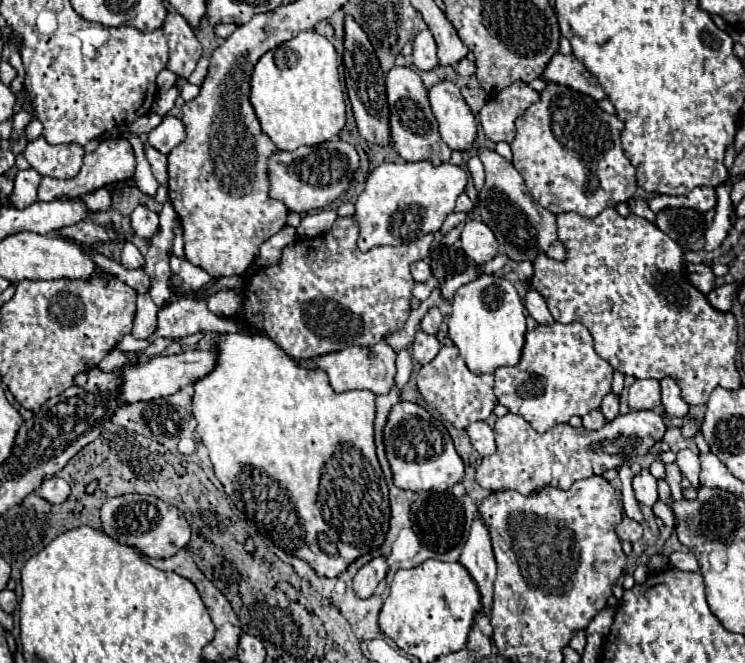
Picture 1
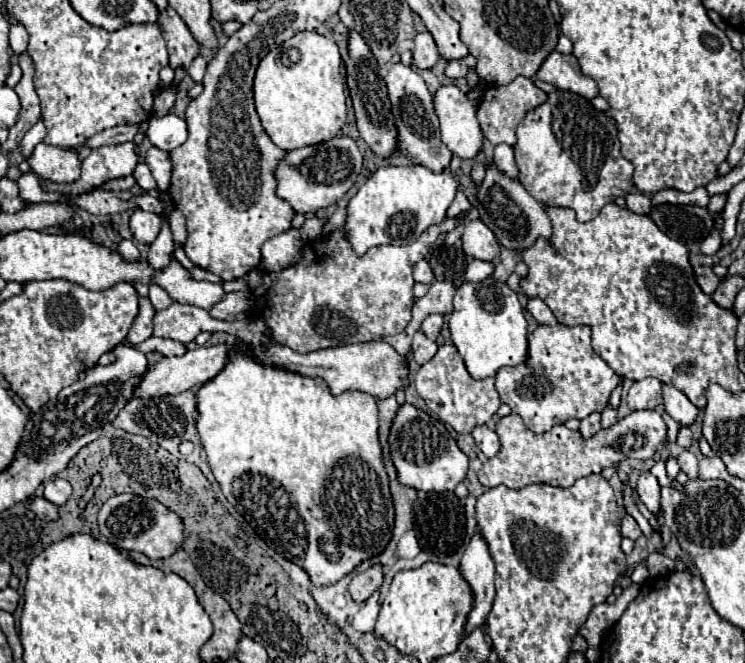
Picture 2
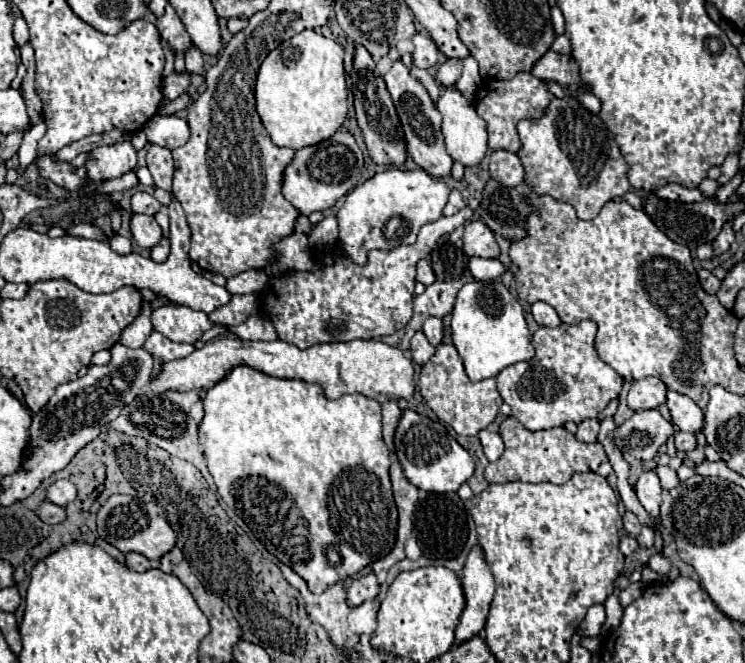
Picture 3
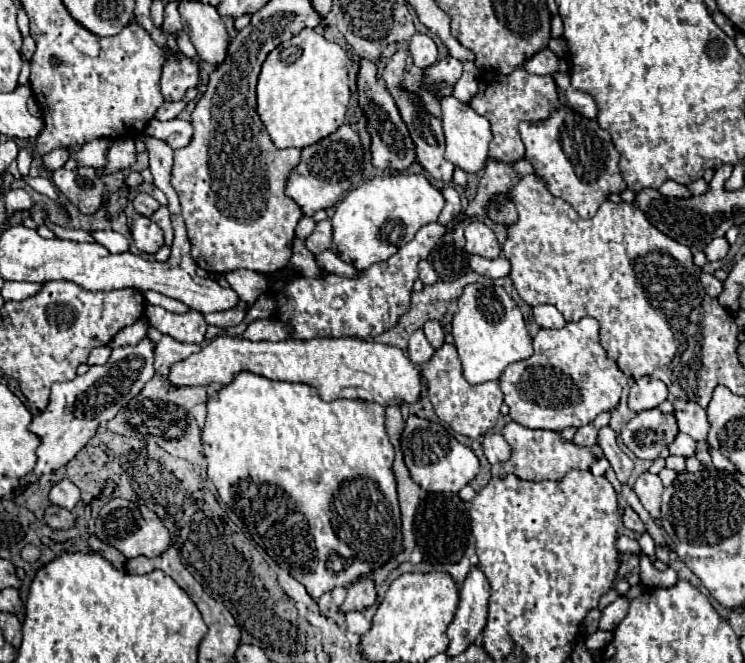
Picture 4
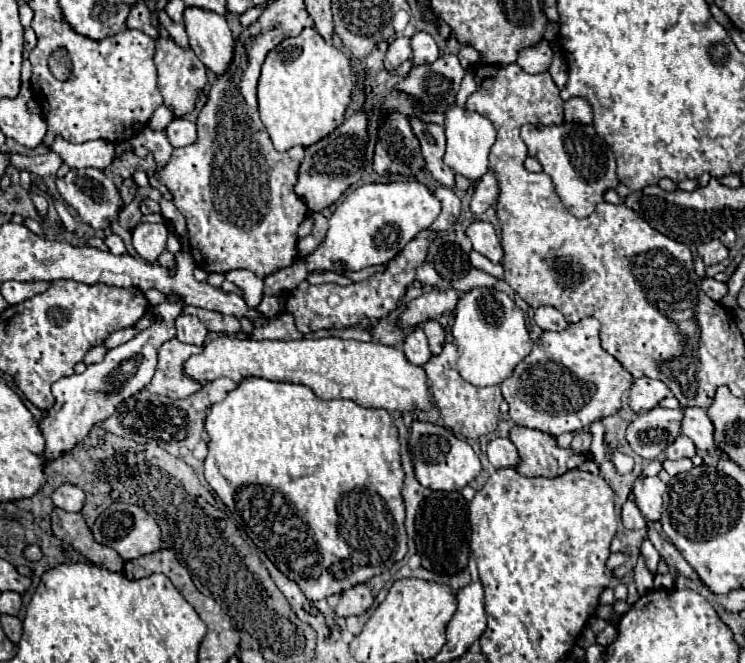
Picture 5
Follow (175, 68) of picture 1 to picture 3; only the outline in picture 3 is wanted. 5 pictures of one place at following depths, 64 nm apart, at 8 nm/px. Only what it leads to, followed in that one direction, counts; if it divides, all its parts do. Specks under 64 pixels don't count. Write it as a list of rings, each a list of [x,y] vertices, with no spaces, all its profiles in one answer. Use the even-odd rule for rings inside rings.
[[[166,4],[166,12],[164,12],[162,18],[158,18],[156,26],[158,26],[162,38],[170,44],[170,48],[174,52],[176,50],[186,52],[186,48],[192,46],[192,40],[190,40],[188,32],[184,30],[184,24],[180,22],[180,18],[178,18],[176,10],[172,8],[172,4]]]

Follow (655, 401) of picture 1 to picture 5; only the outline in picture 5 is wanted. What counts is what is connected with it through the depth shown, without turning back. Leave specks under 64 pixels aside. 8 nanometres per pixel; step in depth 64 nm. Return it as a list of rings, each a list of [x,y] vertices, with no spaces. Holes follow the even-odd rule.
[[[638,378],[634,380],[630,388],[630,408],[634,412],[646,412],[652,410],[668,396],[670,388],[662,380],[652,380],[652,378]]]

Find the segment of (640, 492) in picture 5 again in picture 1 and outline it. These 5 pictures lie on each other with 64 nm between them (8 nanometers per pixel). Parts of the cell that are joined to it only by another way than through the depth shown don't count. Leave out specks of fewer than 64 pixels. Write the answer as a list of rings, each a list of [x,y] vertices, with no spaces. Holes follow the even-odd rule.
[[[640,470],[640,474],[634,476],[632,480],[636,498],[640,504],[644,506],[654,506],[654,502],[658,500],[658,490],[656,490],[656,478],[648,472],[648,470]]]

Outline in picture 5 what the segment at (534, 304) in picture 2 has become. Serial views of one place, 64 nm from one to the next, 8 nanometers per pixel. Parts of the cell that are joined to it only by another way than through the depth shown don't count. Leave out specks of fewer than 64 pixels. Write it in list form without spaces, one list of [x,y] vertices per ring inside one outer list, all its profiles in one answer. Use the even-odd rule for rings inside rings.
[[[550,306],[536,308],[536,312],[534,312],[534,322],[536,322],[542,330],[554,330],[554,332],[562,332],[562,330],[566,330],[566,326],[568,326],[568,322],[564,320],[564,316],[562,316],[556,308],[550,308]]]

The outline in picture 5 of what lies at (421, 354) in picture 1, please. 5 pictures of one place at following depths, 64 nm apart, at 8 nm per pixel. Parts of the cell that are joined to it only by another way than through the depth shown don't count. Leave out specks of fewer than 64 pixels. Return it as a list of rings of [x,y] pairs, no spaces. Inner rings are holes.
[[[414,328],[406,338],[404,338],[404,356],[416,364],[416,366],[424,366],[428,362],[430,354],[430,346],[428,346],[428,338],[424,334],[422,328]]]

